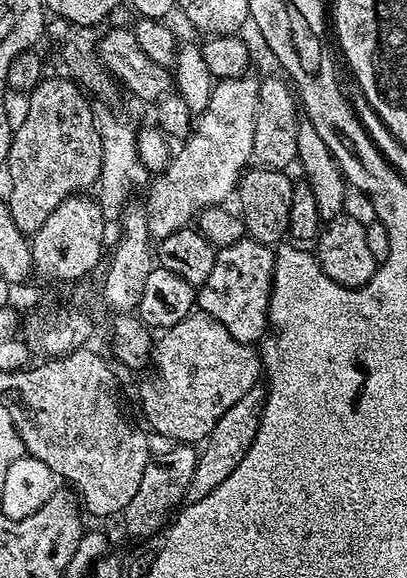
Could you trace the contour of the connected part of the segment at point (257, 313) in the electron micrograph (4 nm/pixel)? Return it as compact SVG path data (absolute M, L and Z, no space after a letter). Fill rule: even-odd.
M243 238L232 245L219 247L215 266L208 280L197 289L196 304L236 338L241 344L257 345L268 331L268 306L274 285L275 249L259 240Z

